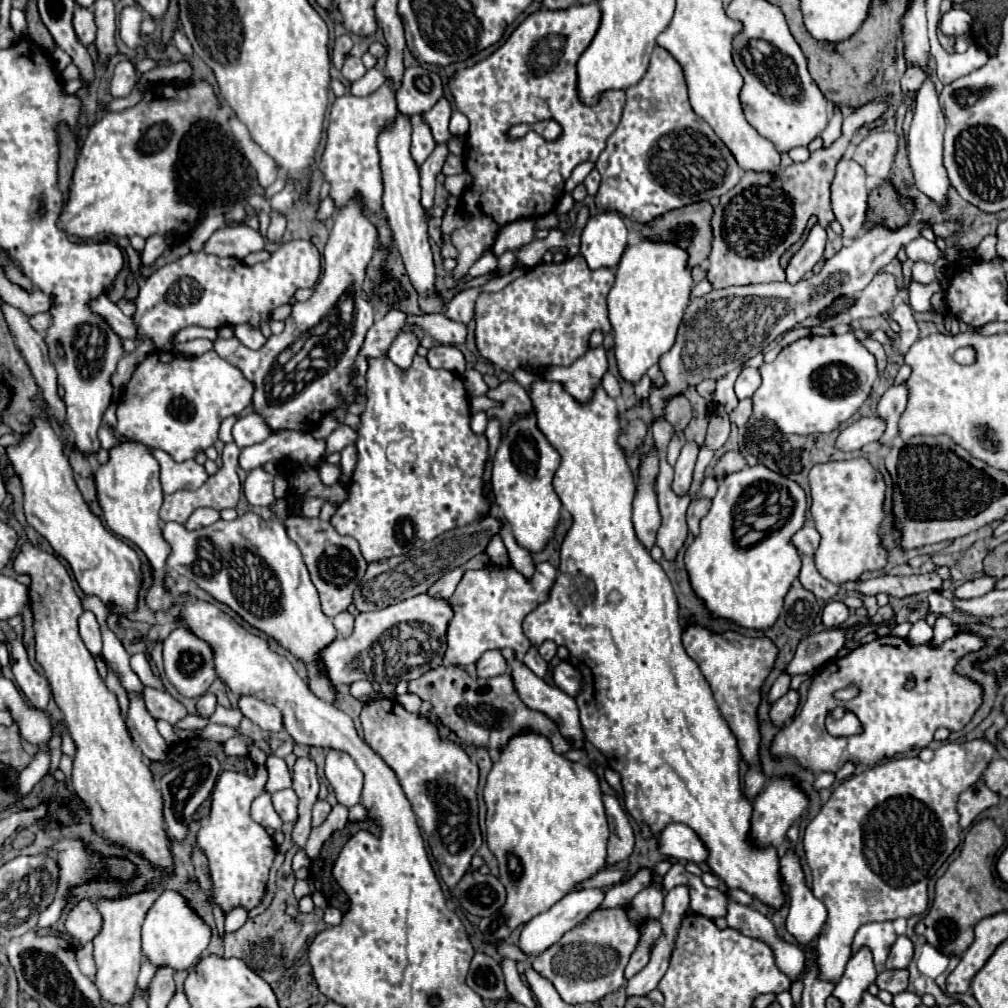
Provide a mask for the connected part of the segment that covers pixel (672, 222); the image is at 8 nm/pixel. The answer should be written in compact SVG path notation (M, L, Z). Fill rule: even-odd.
M700 201L696 205L686 205L684 209L674 209L672 213L656 217L652 223L646 223L640 231L640 235L648 241L656 243L672 243L682 247L688 253L688 269L700 265L708 257L712 231L710 231L710 219L712 219L712 205L708 201Z

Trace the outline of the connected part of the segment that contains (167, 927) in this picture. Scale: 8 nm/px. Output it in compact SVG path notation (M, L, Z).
M164 891L154 901L142 925L142 955L154 967L170 967L174 971L190 969L192 965L198 963L208 943L210 943L210 927L186 905L180 893Z

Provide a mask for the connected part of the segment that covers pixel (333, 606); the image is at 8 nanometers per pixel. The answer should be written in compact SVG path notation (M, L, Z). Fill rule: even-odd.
M294 491L286 497L286 501L290 505L290 515L282 519L282 523L286 527L286 533L302 551L302 559L304 559L304 563L308 567L310 579L312 579L314 587L320 593L324 615L334 617L336 613L344 611L352 603L352 593L360 585L368 563L360 553L358 541L354 537L350 537L350 535L340 535L332 527L330 521L322 521L318 517L308 519L308 517L302 517L302 515L294 515L292 511L294 511L294 505L298 501ZM326 545L328 545L328 553L326 553Z

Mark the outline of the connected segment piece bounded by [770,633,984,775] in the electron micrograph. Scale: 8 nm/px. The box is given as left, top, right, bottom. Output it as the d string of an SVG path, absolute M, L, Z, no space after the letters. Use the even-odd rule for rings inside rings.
M956 633L952 639L948 639L942 647L934 649L930 643L924 645L924 649L912 649L912 645L908 645L906 639L900 637L878 637L870 643L860 645L858 649L850 651L844 657L836 657L832 661L828 661L826 665L820 667L820 671L816 673L816 677L810 683L808 689L808 697L802 705L802 709L798 711L798 715L792 719L790 725L782 727L772 745L770 745L770 753L776 757L792 757L798 761L798 765L802 769L808 769L814 775L820 775L824 771L828 773L836 773L846 761L852 763L862 763L862 765L876 765L882 759L890 759L894 755L900 753L908 753L912 749L924 749L932 737L934 731L938 727L946 727L948 731L960 731L964 725L970 723L974 711L980 707L980 685L976 685L974 681L964 681L964 677L960 677L954 671L956 661L970 653L970 651L978 651L984 645L982 637L970 635L970 633ZM908 673L916 673L916 689L904 689L904 677L908 677ZM850 683L860 685L860 697L854 697L852 701L840 701L834 697L834 693L838 689L848 687ZM832 707L844 707L844 709L852 709L860 721L864 721L864 733L860 733L860 737L832 737L828 735L828 731L824 729L824 717L828 713L828 709Z

